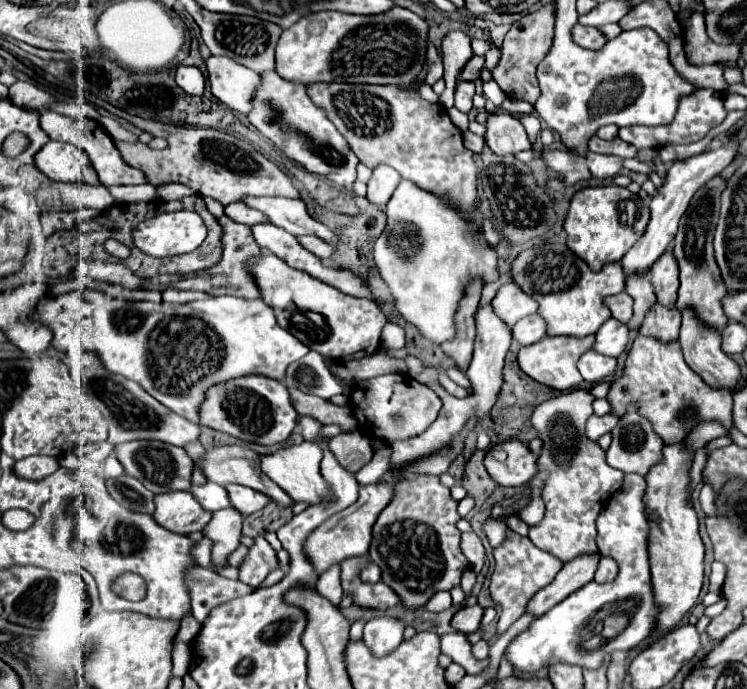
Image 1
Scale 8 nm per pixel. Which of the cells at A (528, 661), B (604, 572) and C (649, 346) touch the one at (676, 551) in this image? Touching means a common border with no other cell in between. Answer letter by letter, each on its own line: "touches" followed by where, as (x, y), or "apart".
A: touches (652, 588)
B: apart
C: touches (673, 443)

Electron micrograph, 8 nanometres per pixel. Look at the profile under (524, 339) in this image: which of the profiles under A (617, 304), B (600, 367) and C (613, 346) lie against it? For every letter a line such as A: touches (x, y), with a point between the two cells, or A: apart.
A: apart
B: apart
C: apart

